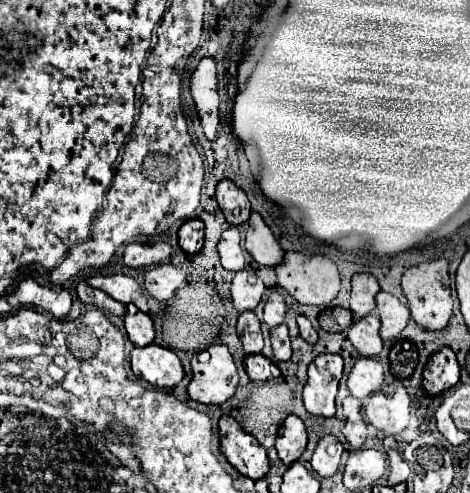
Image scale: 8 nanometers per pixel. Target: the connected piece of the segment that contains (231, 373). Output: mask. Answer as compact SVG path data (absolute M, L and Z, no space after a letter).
M210 345L206 349L212 357L208 363L192 359L192 381L188 397L204 405L222 405L228 401L238 385L238 371L226 345Z

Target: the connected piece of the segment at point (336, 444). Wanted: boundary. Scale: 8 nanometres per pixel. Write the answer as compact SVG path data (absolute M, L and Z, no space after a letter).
M326 435L318 441L316 451L312 455L312 469L320 475L320 477L332 477L338 469L340 457L342 457L342 443L334 437L334 435Z

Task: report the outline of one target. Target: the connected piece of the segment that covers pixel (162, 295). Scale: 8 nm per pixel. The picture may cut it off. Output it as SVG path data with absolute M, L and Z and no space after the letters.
M168 263L150 267L144 275L146 291L158 301L168 301L184 281L186 273L182 269L174 269L174 265Z

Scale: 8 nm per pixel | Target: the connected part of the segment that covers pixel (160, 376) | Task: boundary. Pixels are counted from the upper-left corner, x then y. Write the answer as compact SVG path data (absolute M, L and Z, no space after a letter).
M156 343L146 347L134 347L130 353L132 373L156 387L174 387L182 381L184 369L178 355Z

